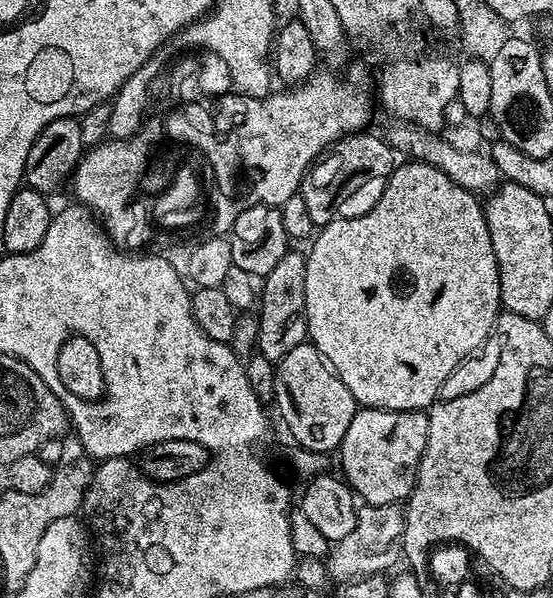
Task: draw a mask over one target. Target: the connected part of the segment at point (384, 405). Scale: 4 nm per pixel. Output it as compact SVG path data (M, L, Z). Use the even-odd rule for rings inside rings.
M410 160L405 164L409 165L398 164L393 172L389 174L387 180L384 182L384 185L386 184L385 193L378 195L377 202L375 202L366 213L361 213L358 217L343 218L344 216L342 216L340 219L334 219L312 238L311 246L313 245L313 248L308 249L308 256L305 258L305 262L307 263L307 307L305 308L305 324L307 326L308 340L321 352L326 361L328 361L329 366L337 372L337 377L347 387L347 391L351 391L351 395L356 399L358 406L368 406L368 408L371 409L419 409L425 411L438 400L439 394L437 394L437 392L444 387L445 378L451 376L452 373L456 371L457 364L459 364L464 357L471 356L472 353L488 339L489 332L491 334L494 332L497 324L497 315L502 312L503 306L501 303L501 292L499 291L499 267L495 263L495 251L491 247L491 235L487 231L487 219L485 218L485 210L482 202L478 200L474 194L467 192L463 187L459 187L459 183L452 181L443 171L426 165L423 161Z

